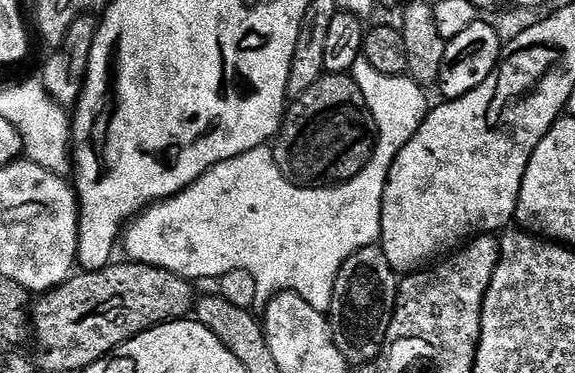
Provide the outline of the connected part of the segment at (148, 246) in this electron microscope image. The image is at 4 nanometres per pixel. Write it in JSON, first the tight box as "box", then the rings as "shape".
{"box":[122,60,430,312],"shape":[[[363,60],[352,65],[350,76],[358,84],[362,96],[366,96],[368,111],[372,113],[372,125],[376,146],[370,160],[358,176],[338,186],[309,188],[296,186],[282,176],[272,155],[272,146],[250,148],[234,160],[226,160],[210,168],[197,182],[190,184],[180,194],[166,198],[143,214],[136,215],[122,234],[122,250],[129,259],[166,272],[174,272],[189,280],[212,278],[218,280],[226,272],[245,270],[254,276],[258,284],[258,299],[275,298],[282,293],[297,294],[310,304],[310,308],[327,312],[332,303],[332,293],[338,272],[354,252],[379,243],[382,224],[382,200],[394,160],[410,144],[414,132],[427,118],[430,101],[425,87],[419,86],[407,76],[391,78],[382,76],[378,68],[370,68]]]}

